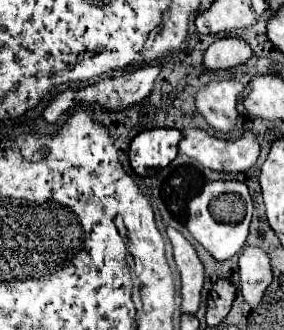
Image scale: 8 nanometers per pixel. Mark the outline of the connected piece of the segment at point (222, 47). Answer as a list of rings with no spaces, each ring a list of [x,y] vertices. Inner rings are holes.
[[[219,39],[203,55],[203,71],[231,71],[251,59],[251,47],[241,39]]]

